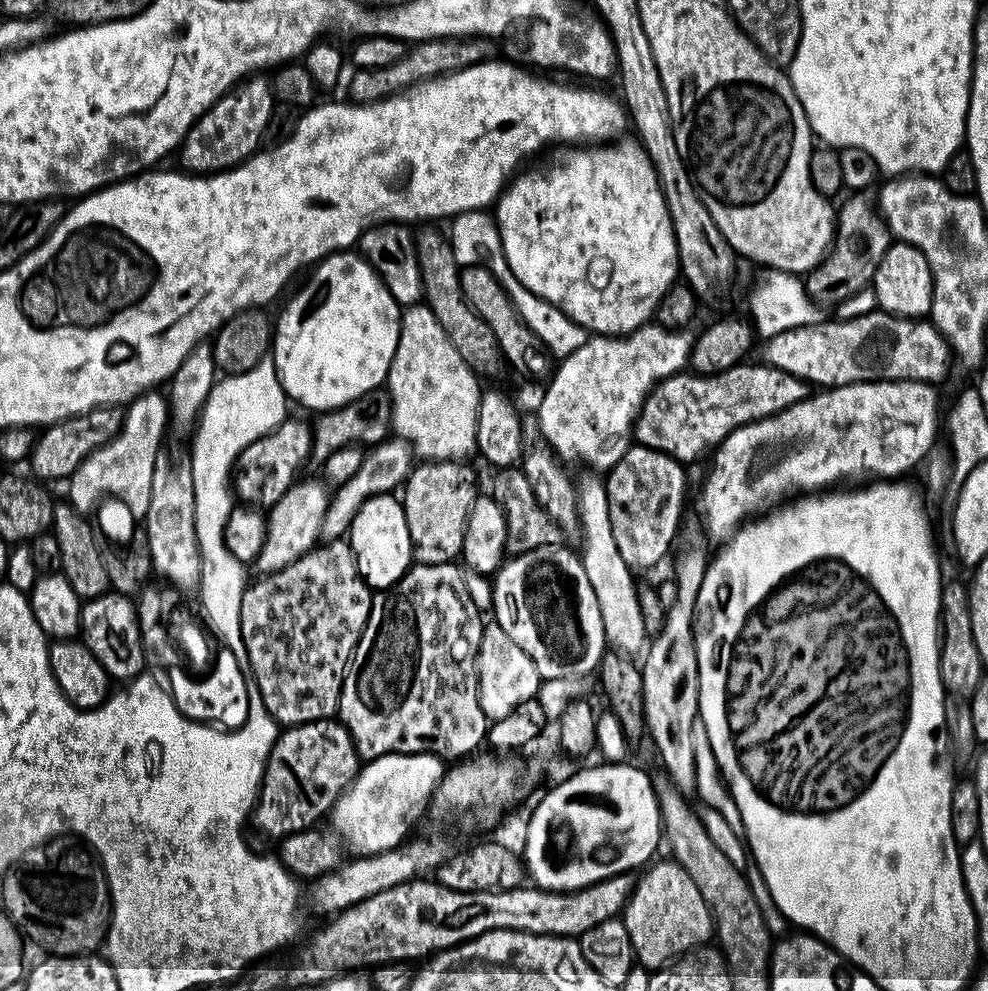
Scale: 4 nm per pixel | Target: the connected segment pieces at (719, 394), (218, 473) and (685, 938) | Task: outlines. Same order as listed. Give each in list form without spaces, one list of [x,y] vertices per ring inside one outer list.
[[[741,362],[733,364],[715,374],[677,374],[667,376],[661,380],[640,407],[640,415],[634,421],[634,436],[646,448],[655,452],[664,452],[673,460],[689,462],[696,460],[704,451],[715,449],[734,429],[744,424],[751,424],[753,420],[762,420],[766,416],[775,416],[776,413],[786,410],[795,404],[801,404],[810,395],[810,385],[807,380],[800,380],[794,374],[774,368],[767,362],[748,364]]]
[[[262,362],[241,376],[224,376],[213,384],[199,413],[195,425],[196,437],[190,446],[197,537],[203,532],[225,532],[234,509],[230,477],[236,460],[240,452],[250,446],[250,442],[284,423],[289,415],[288,404],[289,397],[280,385],[275,367],[268,362]]]
[[[678,862],[656,864],[637,882],[632,896],[630,892],[623,905],[622,919],[630,934],[635,959],[648,970],[663,969],[673,958],[691,953],[688,952],[691,948],[714,936],[712,912],[690,874]]]

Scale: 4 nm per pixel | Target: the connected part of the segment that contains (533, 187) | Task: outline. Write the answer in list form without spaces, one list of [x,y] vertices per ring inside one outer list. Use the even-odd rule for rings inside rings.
[[[635,143],[620,144],[617,148],[608,146],[588,146],[585,152],[572,150],[569,156],[564,156],[560,164],[552,164],[549,168],[536,168],[533,172],[521,171],[500,193],[494,204],[494,219],[500,229],[499,247],[504,247],[504,260],[507,271],[512,272],[534,294],[542,299],[557,304],[566,315],[571,316],[576,323],[587,328],[589,333],[602,336],[623,336],[626,332],[633,332],[641,324],[649,323],[653,319],[656,307],[668,289],[672,287],[678,276],[678,261],[676,258],[676,235],[672,229],[672,219],[668,213],[668,203],[664,200],[664,190],[660,187],[660,179],[651,160]]]

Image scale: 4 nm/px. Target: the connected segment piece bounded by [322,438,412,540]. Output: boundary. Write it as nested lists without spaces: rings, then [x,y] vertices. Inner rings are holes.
[[[392,438],[381,441],[375,445],[370,453],[367,453],[360,464],[356,474],[341,483],[331,495],[327,514],[324,516],[322,534],[325,539],[339,539],[347,533],[352,524],[353,516],[358,512],[365,500],[371,496],[385,495],[395,491],[407,479],[412,468],[412,452],[407,441]]]

